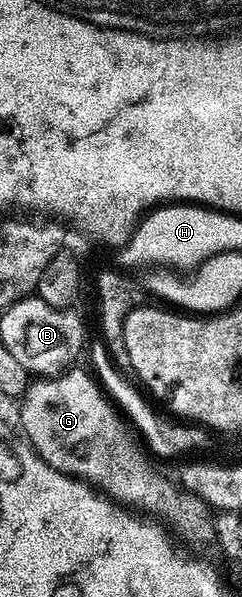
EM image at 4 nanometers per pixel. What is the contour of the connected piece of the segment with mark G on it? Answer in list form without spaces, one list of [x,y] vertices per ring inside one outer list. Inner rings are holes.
[[[72,368],[59,376],[33,381],[21,399],[20,424],[27,436],[25,439],[36,455],[42,457],[52,469],[88,484],[119,507],[159,520],[165,527],[170,526],[188,545],[211,545],[215,541],[215,519],[208,504],[188,489],[177,486],[174,480],[172,482],[154,466],[155,461],[95,377],[78,369]]]

